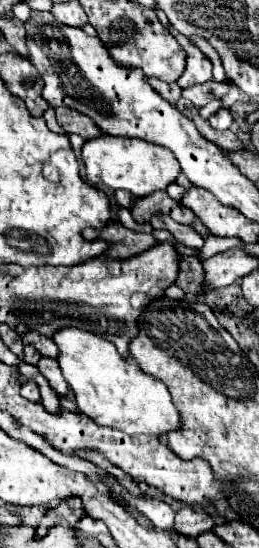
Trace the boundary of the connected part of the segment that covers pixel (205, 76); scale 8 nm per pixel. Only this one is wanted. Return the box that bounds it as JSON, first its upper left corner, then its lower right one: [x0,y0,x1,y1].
[169,25,213,88]

